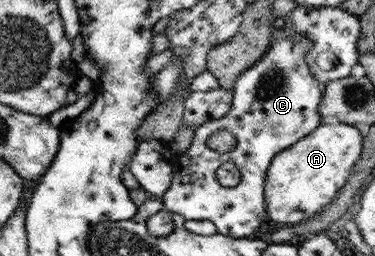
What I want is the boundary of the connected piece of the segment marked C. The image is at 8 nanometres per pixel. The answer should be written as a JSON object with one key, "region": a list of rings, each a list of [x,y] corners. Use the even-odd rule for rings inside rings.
{"region":[[[275,17],[272,45],[260,61],[239,74],[232,89],[230,113],[197,127],[190,147],[180,153],[176,183],[172,183],[170,190],[160,198],[164,205],[168,203],[168,211],[174,211],[176,217],[182,215],[185,221],[211,221],[218,228],[218,234],[234,239],[253,237],[269,219],[264,189],[274,155],[292,147],[322,124],[318,110],[323,97],[322,87],[306,63],[310,46],[312,41],[300,33],[288,39],[283,18]],[[222,129],[234,135],[236,146],[225,153],[207,149],[207,138]],[[224,162],[234,162],[240,170],[241,183],[236,187],[223,187],[218,182],[216,171]]]}

